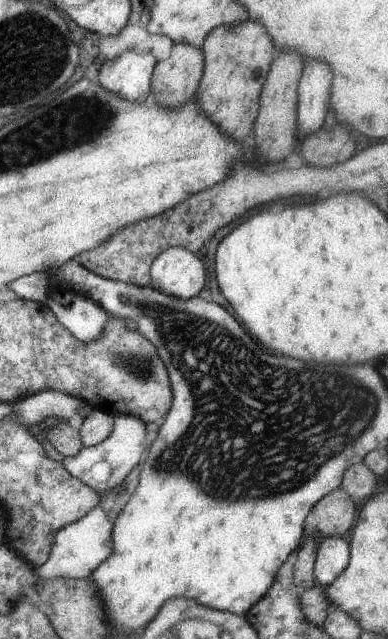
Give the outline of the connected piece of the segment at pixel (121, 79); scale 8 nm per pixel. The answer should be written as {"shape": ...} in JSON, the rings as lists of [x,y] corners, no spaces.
{"shape":[[[128,49],[100,65],[95,82],[121,99],[143,103],[149,94],[149,82],[155,64],[155,58],[149,53]]]}

